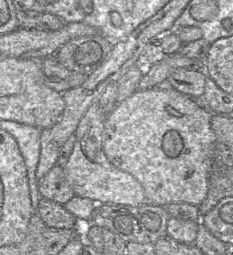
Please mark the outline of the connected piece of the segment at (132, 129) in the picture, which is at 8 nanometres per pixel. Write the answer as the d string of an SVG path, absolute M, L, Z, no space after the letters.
M167 84L137 90L117 103L106 116L102 141L104 154L113 166L140 182L146 204L166 207L171 203L187 203L199 206L207 196L214 154L215 134L211 127L211 116L212 113L197 100Z

